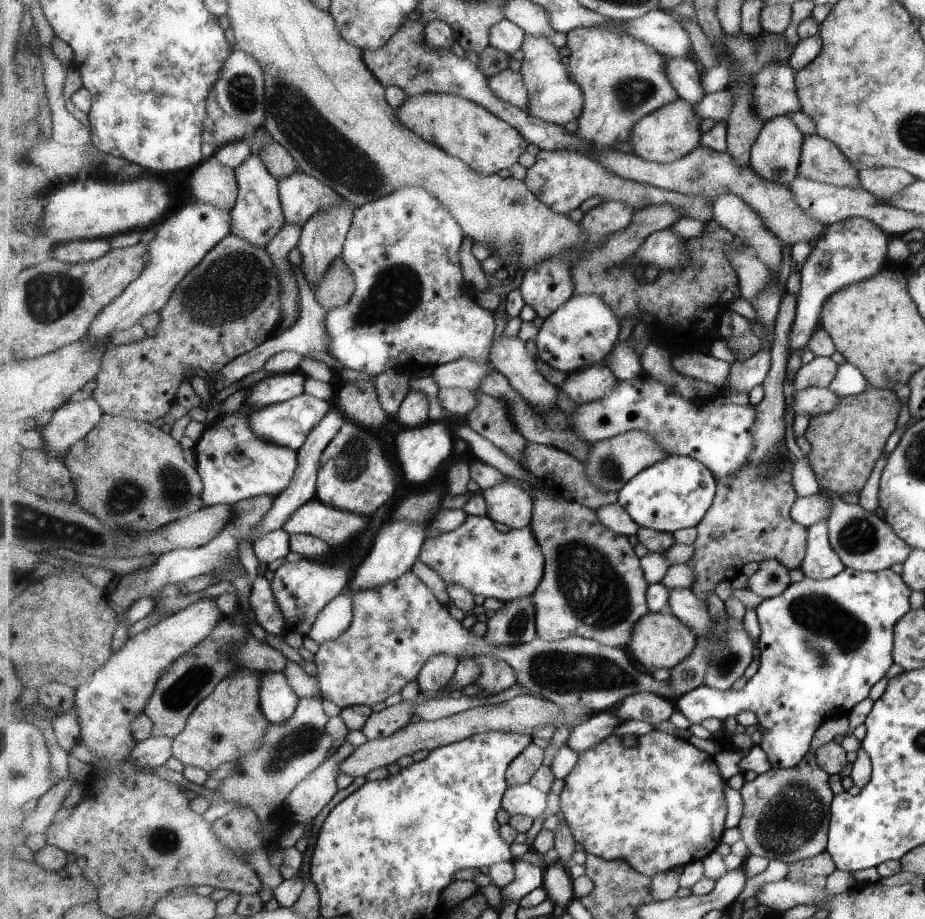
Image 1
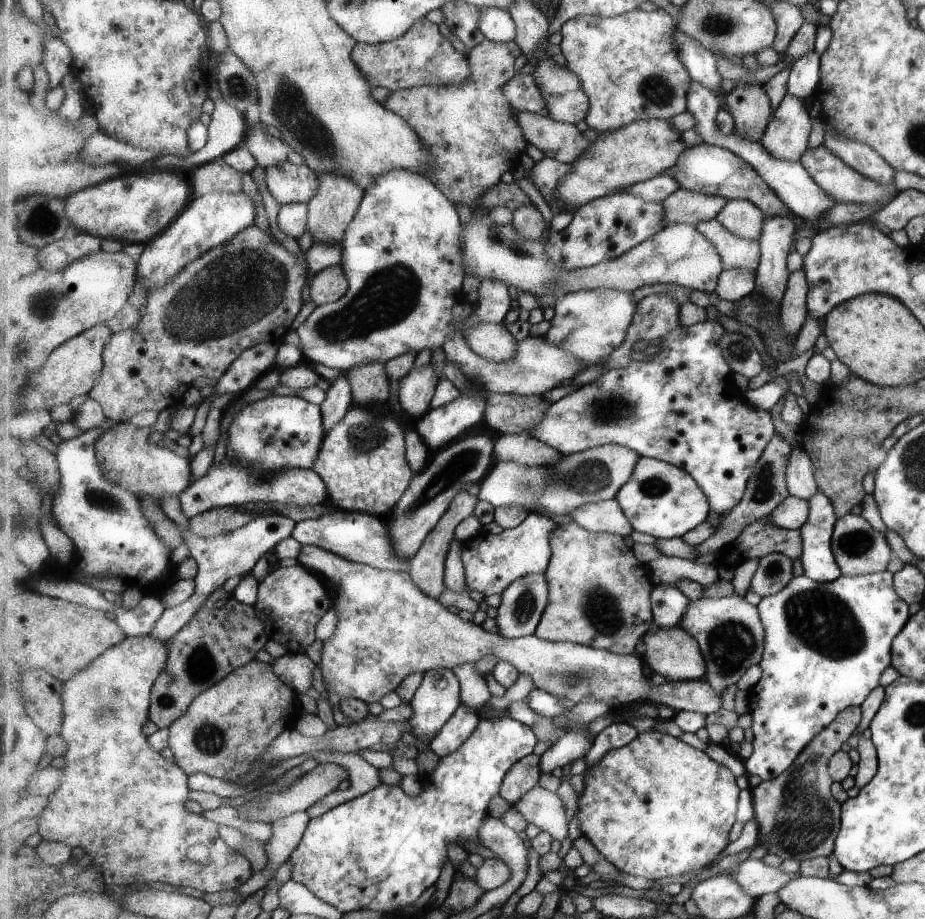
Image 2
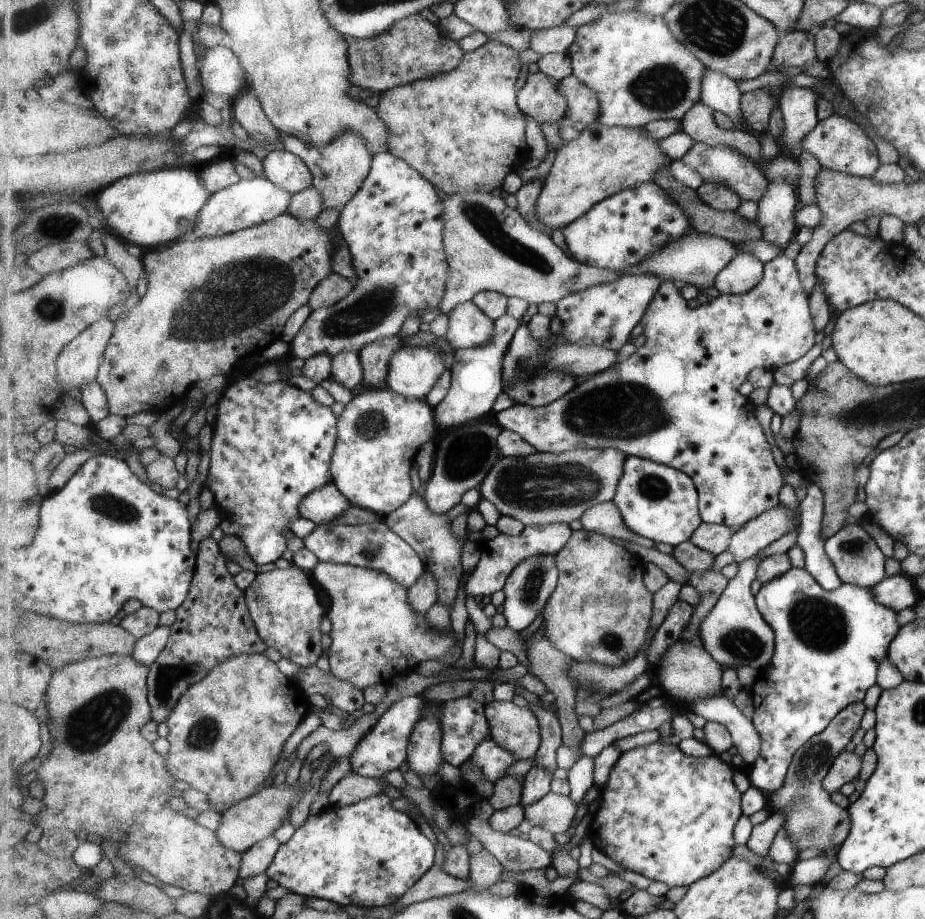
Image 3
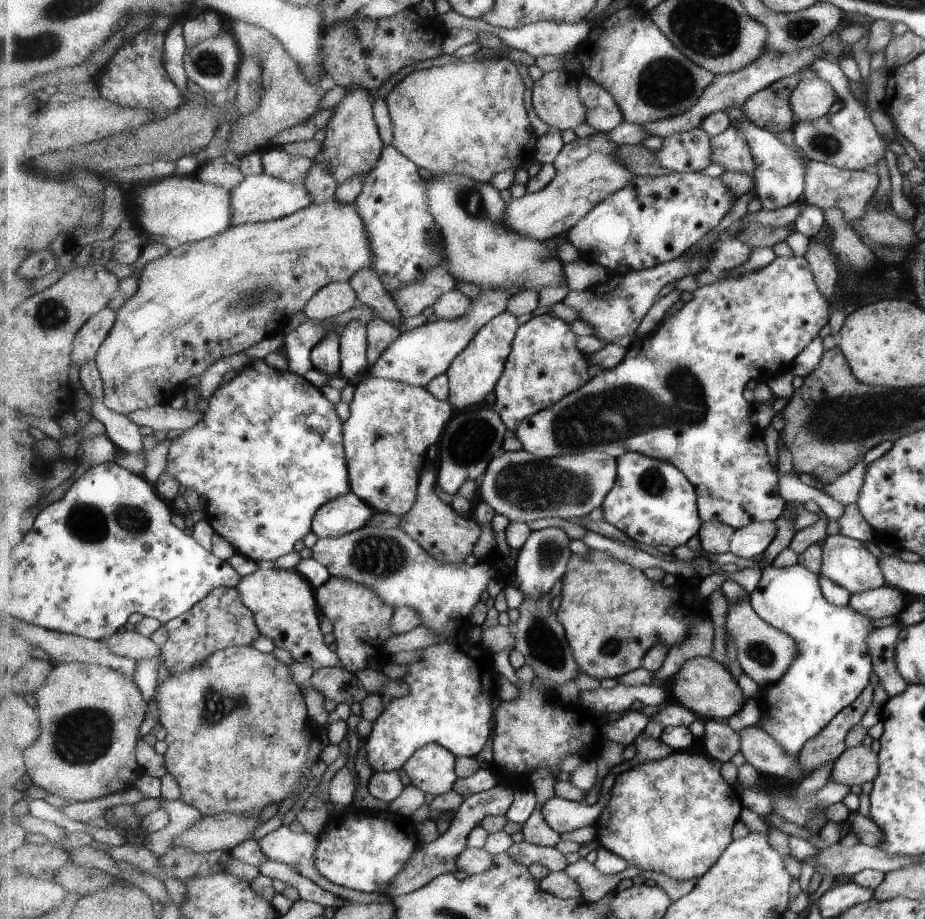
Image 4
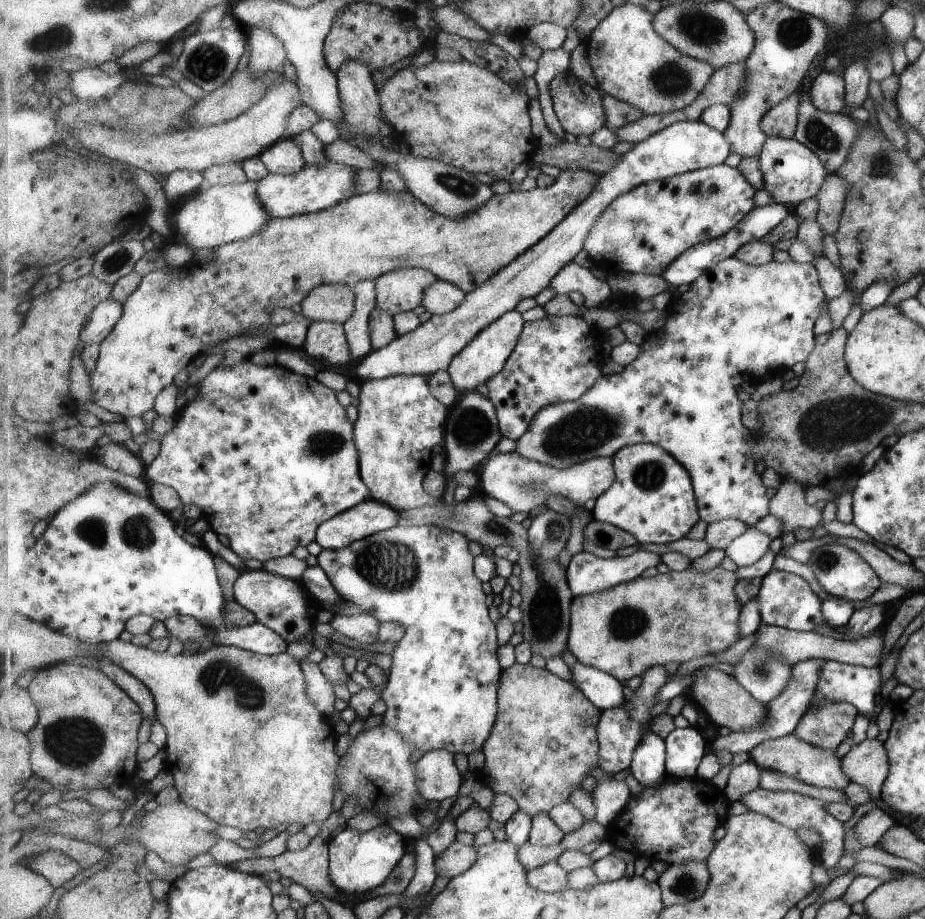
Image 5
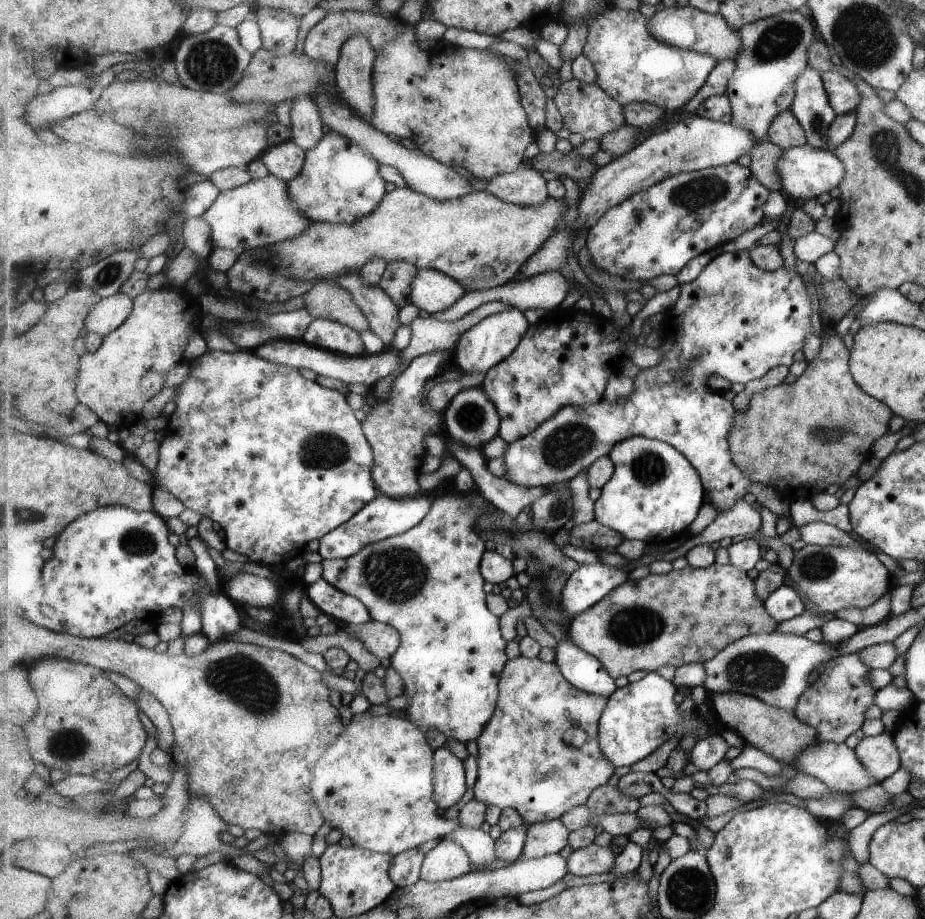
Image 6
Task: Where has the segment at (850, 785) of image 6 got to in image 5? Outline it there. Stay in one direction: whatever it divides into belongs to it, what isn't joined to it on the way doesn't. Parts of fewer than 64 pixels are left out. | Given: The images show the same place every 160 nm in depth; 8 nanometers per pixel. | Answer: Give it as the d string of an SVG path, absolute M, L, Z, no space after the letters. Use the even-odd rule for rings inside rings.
M793 733L758 744L751 750L749 756L762 769L782 772L798 778L812 787L842 790L849 782L849 778L841 770L841 760L833 756L833 751L807 744Z

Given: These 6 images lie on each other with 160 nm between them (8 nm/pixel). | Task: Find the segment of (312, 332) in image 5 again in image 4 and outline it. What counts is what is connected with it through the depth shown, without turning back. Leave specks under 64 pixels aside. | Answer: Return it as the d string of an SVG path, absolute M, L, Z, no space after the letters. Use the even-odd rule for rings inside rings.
M333 330L312 352L314 368L327 376L339 376L342 366L342 337L341 333Z

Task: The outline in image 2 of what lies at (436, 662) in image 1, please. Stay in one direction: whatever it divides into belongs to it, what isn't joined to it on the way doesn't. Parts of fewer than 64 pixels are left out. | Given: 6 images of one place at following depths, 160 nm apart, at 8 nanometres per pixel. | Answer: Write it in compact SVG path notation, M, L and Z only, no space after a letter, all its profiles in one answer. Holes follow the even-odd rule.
M433 669L425 673L423 683L410 704L413 706L413 718L410 721L412 734L417 742L429 739L428 747L430 747L432 740L443 730L443 726L455 715L462 704L461 682L455 676L453 669Z

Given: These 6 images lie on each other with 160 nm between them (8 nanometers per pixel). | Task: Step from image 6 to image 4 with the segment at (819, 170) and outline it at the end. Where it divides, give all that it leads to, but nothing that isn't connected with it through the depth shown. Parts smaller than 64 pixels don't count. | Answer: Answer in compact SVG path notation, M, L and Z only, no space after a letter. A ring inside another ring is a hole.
M731 107L727 112L732 124L746 136L754 152L755 160L758 161L754 178L756 194L763 203L763 209L774 211L801 202L806 192L807 158L804 159L796 148L780 141L771 131L756 125L747 116L743 107Z

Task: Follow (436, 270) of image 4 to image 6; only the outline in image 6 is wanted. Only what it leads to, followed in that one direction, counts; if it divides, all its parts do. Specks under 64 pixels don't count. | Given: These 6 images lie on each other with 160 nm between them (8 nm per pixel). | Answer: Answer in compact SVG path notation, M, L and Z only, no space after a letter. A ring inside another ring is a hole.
M407 261L389 263L378 284L399 308L412 302L412 284L418 268Z

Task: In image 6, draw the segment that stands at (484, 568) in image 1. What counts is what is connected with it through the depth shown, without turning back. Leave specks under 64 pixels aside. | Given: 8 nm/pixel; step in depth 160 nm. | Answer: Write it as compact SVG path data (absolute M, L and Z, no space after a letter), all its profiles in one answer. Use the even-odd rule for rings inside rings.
M456 490L445 495L452 496L444 496L444 494L437 493L429 514L413 528L379 542L368 544L349 558L323 559L321 564L323 566L323 577L327 582L364 602L368 606L373 620L389 623L400 632L402 645L390 658L390 664L403 680L403 696L408 699L408 705L403 710L405 718L416 724L423 732L427 732L427 730L439 730L444 734L445 738L454 738L466 745L467 742L476 742L495 714L500 697L500 680L509 658L505 654L507 641L502 635L500 617L495 616L489 608L488 593L483 590L485 580L483 580L481 566L479 566L481 558L485 554L485 540L482 538L482 534L478 532L478 520L482 519L482 516L486 515L487 511L492 511L492 508L495 506L479 491L474 491L467 495Z

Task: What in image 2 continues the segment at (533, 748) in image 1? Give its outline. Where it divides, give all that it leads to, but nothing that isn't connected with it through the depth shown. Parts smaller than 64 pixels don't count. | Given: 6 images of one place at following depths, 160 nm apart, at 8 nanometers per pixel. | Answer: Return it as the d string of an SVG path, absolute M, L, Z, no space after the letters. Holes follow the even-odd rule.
M537 754L528 755L515 764L503 780L500 796L515 805L527 792L539 785L541 774L541 757Z

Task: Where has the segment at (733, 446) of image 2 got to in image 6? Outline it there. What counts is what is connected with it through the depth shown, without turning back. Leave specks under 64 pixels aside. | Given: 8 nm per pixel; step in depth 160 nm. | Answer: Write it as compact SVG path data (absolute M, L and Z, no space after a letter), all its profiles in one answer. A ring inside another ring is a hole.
M743 249L723 253L714 258L697 280L680 285L681 295L667 313L671 336L658 348L664 359L656 367L644 368L633 379L634 391L626 399L610 402L606 399L580 406L566 406L546 420L530 435L509 445L504 454L507 463L505 478L524 487L550 486L568 483L597 459L610 454L611 449L631 437L647 437L665 441L679 449L699 471L710 499L718 510L733 507L741 499L751 500L752 480L733 460L729 435L737 409L727 400L723 392L709 386L714 375L726 377L732 383L746 385L753 378L767 374L773 367L791 366L795 354L803 350L811 331L811 298L802 274L783 265L776 271L760 269L751 258L751 251Z

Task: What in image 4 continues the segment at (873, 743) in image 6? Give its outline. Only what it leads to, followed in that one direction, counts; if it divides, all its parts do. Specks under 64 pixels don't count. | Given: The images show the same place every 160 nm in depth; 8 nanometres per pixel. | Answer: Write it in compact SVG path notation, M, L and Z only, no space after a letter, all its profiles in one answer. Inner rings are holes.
M862 745L849 747L832 762L827 781L848 787L872 782L878 767L878 756L869 747Z

